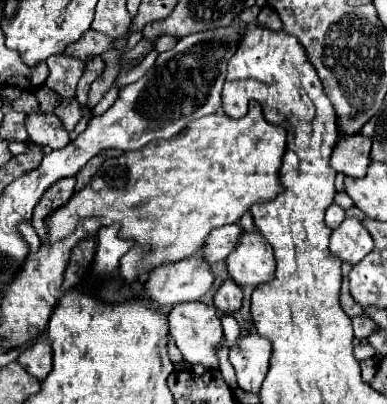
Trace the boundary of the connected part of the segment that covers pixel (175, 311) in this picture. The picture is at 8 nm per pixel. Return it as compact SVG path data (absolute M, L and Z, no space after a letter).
M202 301L174 305L168 313L168 329L170 329L170 335L176 341L178 349L182 351L184 361L200 363L206 369L218 369L216 345L224 339L224 335L222 335L222 323L220 323L218 311L214 307L208 307Z

